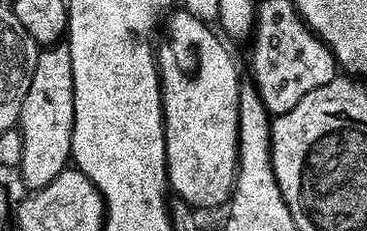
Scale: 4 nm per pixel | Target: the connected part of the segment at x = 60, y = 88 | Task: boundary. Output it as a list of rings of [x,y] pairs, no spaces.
[[[59,42],[39,51],[32,82],[28,86],[28,94],[24,98],[16,127],[24,138],[24,156],[20,158],[17,175],[22,175],[27,189],[37,190],[48,186],[52,178],[66,171],[72,160],[70,151],[74,129],[74,87],[69,43]]]

